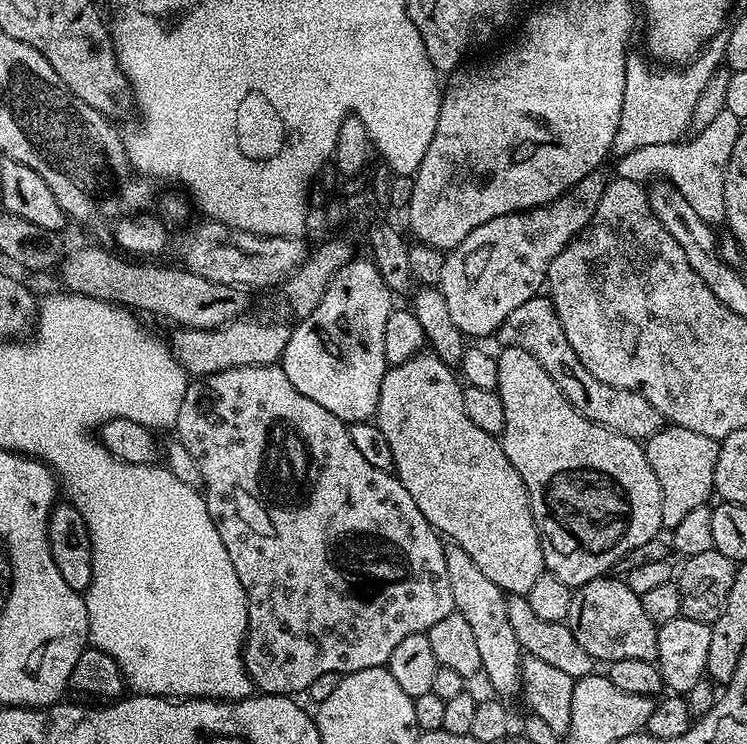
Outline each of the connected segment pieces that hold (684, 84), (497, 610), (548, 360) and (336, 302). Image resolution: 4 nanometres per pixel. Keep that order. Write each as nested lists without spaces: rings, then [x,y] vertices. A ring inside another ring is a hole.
[[[721,34],[708,41],[697,56],[692,57],[679,70],[668,66],[659,72],[643,55],[629,55],[626,62],[626,90],[622,102],[622,118],[618,122],[618,134],[612,143],[612,152],[624,156],[642,146],[658,143],[674,143],[685,135],[692,123],[692,115],[698,98],[706,90],[717,69],[725,63],[729,37]]]
[[[449,543],[444,549],[446,554],[446,578],[450,578],[450,594],[454,597],[454,610],[466,618],[466,623],[474,633],[478,645],[478,654],[482,658],[480,672],[488,679],[495,695],[500,698],[514,698],[520,696],[520,661],[522,649],[513,627],[507,618],[508,598],[506,593],[470,559],[470,554],[454,543]]]
[[[539,294],[523,302],[502,322],[498,331],[500,344],[506,348],[521,348],[526,354],[534,354],[538,362],[542,362],[542,370],[558,382],[558,390],[566,394],[568,401],[590,422],[606,426],[618,434],[631,440],[647,442],[651,436],[658,434],[666,427],[666,421],[642,394],[625,388],[606,386],[606,382],[598,382],[582,362],[578,362],[578,354],[574,354],[574,346],[566,342],[566,330],[562,330],[562,322],[554,310],[551,299]]]
[[[353,258],[349,264],[342,266],[342,270],[338,270],[338,274],[334,274],[326,294],[322,294],[322,302],[312,311],[311,316],[303,317],[299,321],[300,325],[289,331],[282,357],[286,378],[294,382],[294,390],[298,390],[298,394],[306,394],[306,398],[318,402],[318,406],[330,410],[330,414],[347,425],[356,424],[360,420],[371,421],[375,417],[382,378],[390,367],[386,358],[384,335],[386,318],[394,310],[392,299],[394,293],[375,263],[371,259]]]

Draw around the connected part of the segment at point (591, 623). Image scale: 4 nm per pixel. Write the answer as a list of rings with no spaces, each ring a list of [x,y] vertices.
[[[611,575],[599,576],[573,591],[567,626],[593,661],[611,662],[622,658],[642,658],[655,661],[658,650],[658,625],[642,610],[640,596],[623,580],[611,580]]]

